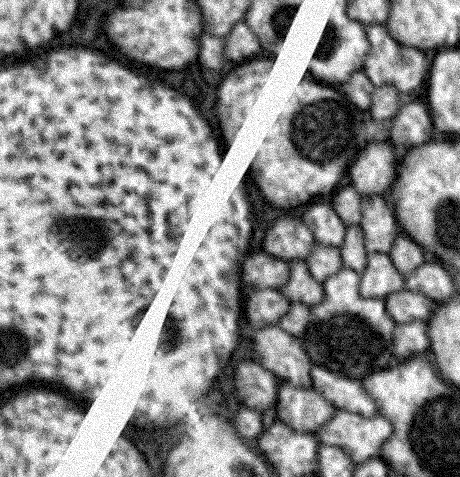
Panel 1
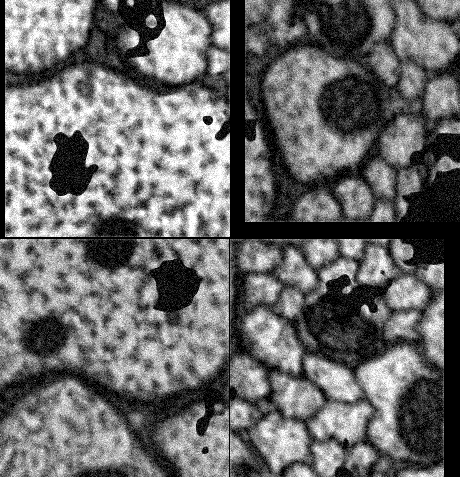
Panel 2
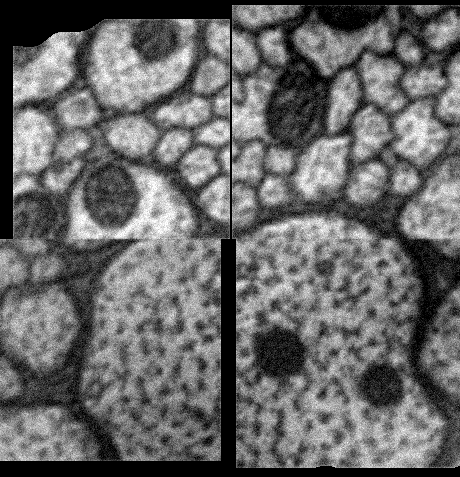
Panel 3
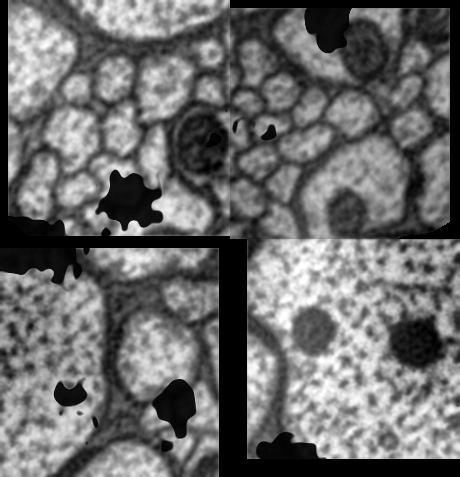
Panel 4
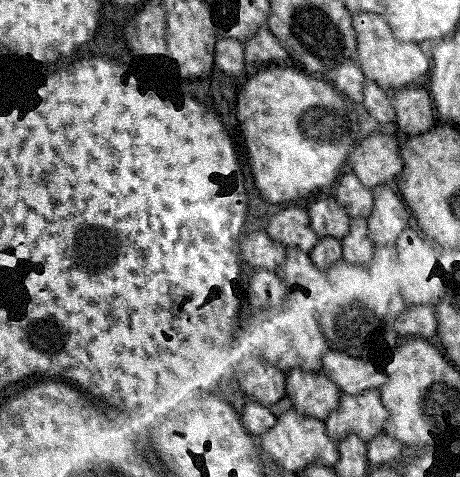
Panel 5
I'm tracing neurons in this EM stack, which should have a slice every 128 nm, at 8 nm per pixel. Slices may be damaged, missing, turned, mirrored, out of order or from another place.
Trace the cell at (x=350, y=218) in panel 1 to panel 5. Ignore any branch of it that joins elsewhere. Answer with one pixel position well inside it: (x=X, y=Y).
(x=358, y=200)

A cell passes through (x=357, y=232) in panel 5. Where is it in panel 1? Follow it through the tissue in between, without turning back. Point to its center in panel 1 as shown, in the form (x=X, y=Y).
(x=353, y=254)

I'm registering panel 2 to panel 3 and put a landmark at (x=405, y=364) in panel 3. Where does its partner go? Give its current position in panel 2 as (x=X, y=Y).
(x=67, y=360)

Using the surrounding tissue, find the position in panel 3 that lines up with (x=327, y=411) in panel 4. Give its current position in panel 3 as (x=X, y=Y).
(x=375, y=300)

